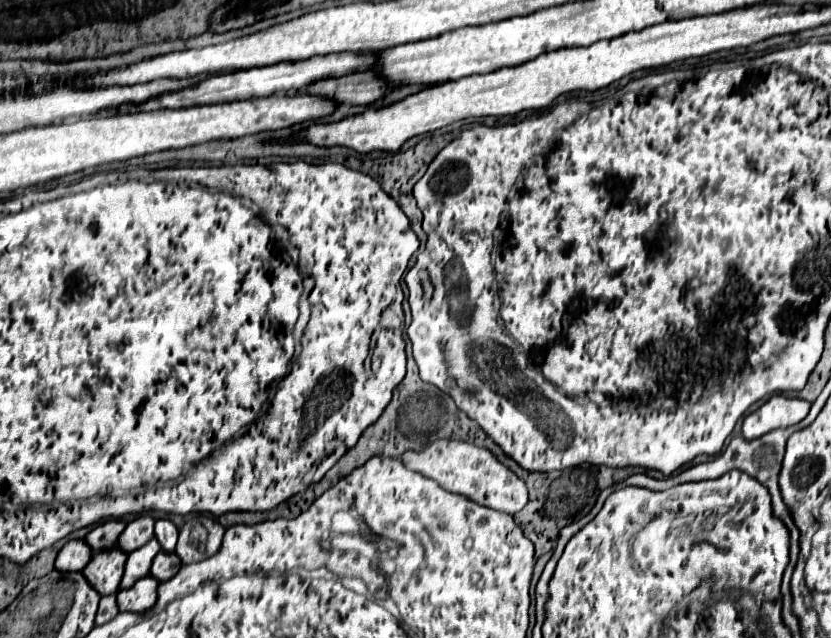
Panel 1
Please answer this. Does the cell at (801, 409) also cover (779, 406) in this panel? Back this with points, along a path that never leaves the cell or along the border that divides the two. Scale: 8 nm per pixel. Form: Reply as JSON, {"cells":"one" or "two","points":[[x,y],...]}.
{"cells":"one","points":[[790,404]]}

